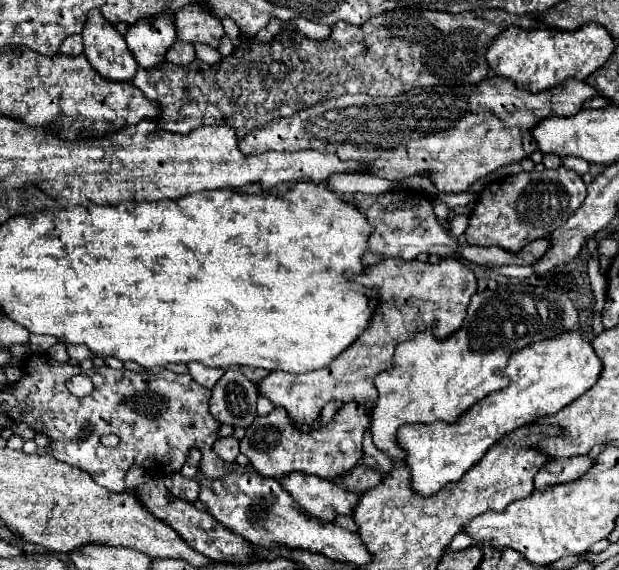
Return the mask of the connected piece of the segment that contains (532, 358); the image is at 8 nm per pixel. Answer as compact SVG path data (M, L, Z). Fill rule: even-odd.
M564 331L562 335L558 335L554 339L532 343L532 345L512 353L508 359L508 365L500 371L502 375L506 375L510 379L508 387L500 389L498 393L490 393L488 397L478 401L474 407L470 407L464 415L460 415L454 423L448 423L448 421L410 423L396 431L394 439L396 439L398 447L404 451L404 459L400 463L410 469L410 487L420 497L436 495L446 483L458 481L474 463L478 463L484 457L484 453L488 451L488 447L494 445L500 437L504 437L506 433L522 427L522 425L534 423L538 417L558 413L562 407L566 407L576 397L586 393L596 383L600 369L602 369L602 363L596 357L596 353L592 351L590 341L582 339L576 331Z

